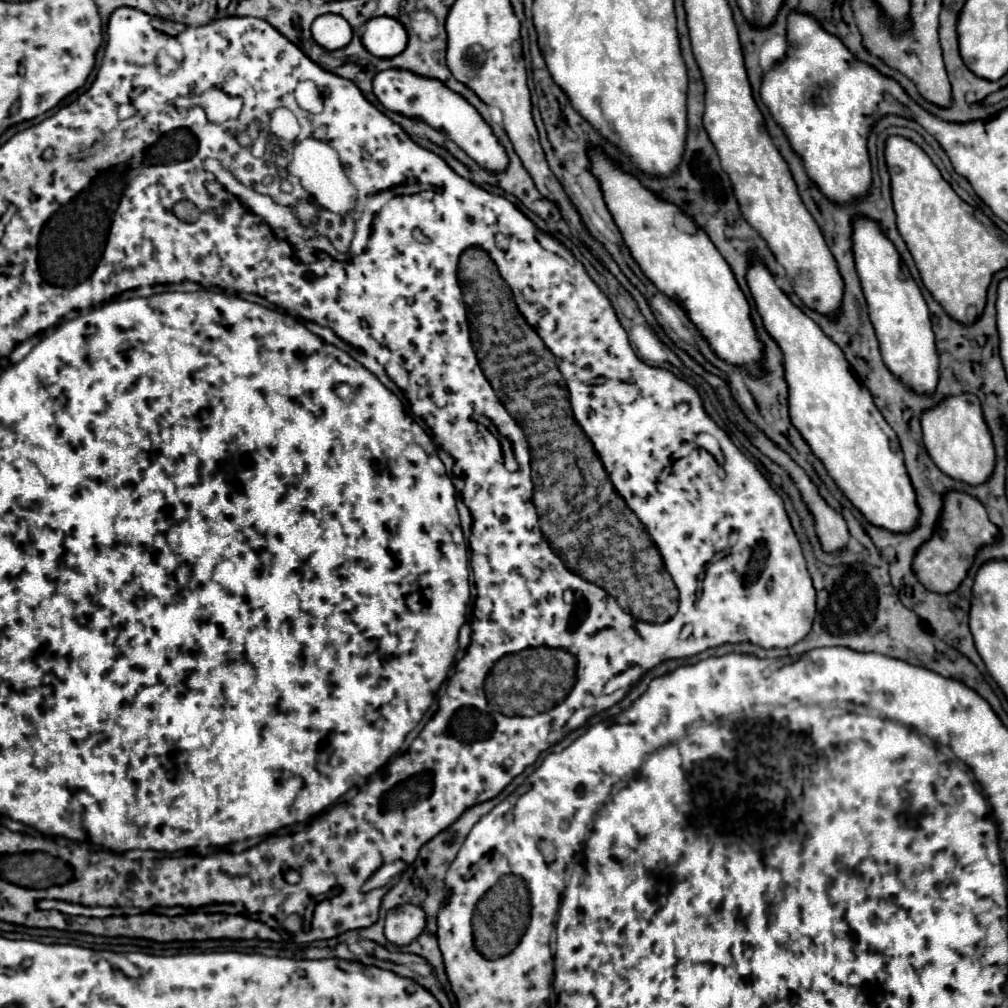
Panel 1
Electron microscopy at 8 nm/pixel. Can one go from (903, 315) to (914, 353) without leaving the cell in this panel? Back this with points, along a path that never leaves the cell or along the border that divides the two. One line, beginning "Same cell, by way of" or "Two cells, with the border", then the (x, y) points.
Same cell, by way of (916, 351)

